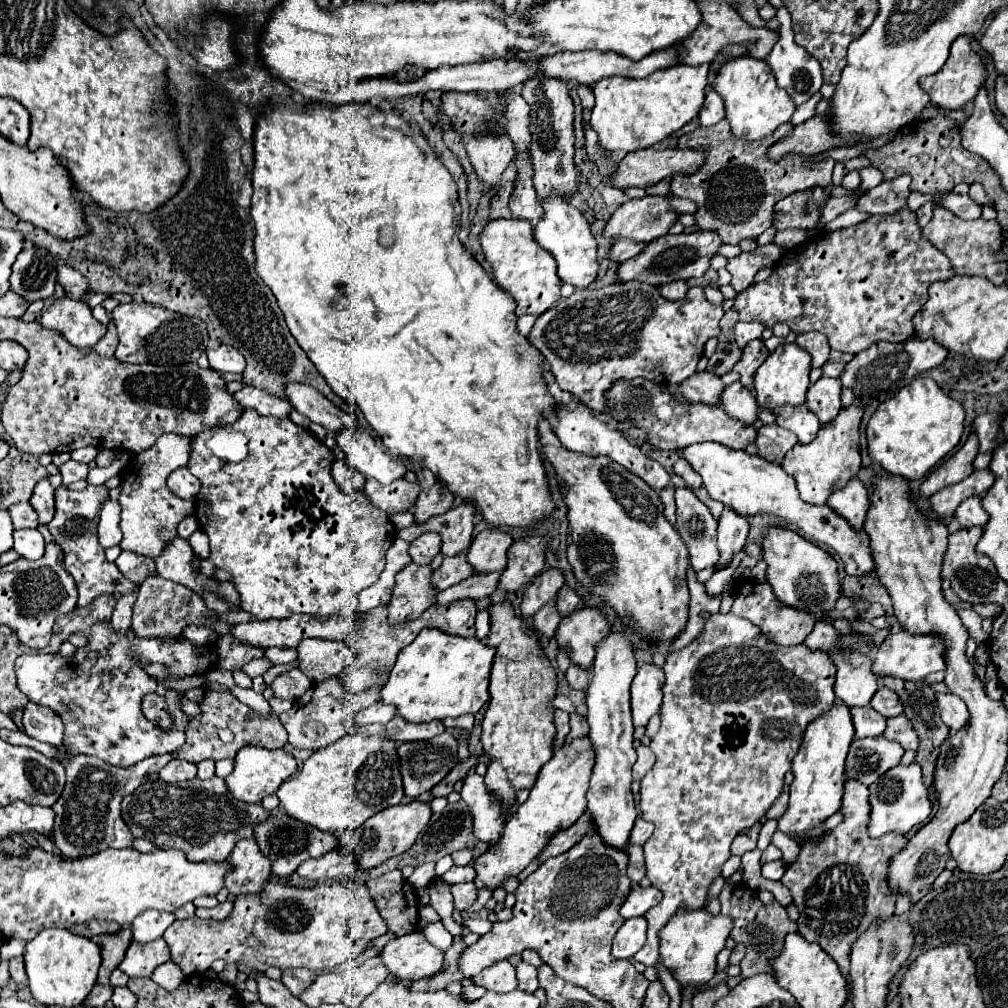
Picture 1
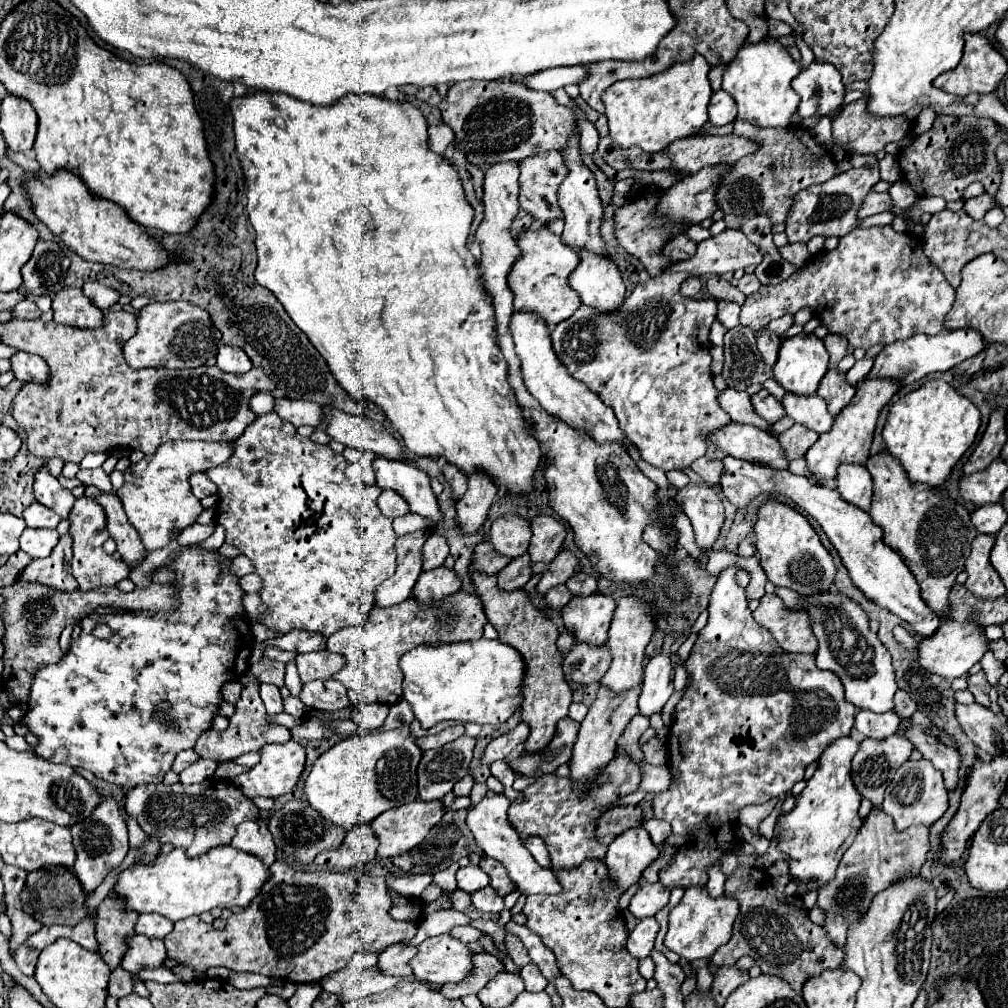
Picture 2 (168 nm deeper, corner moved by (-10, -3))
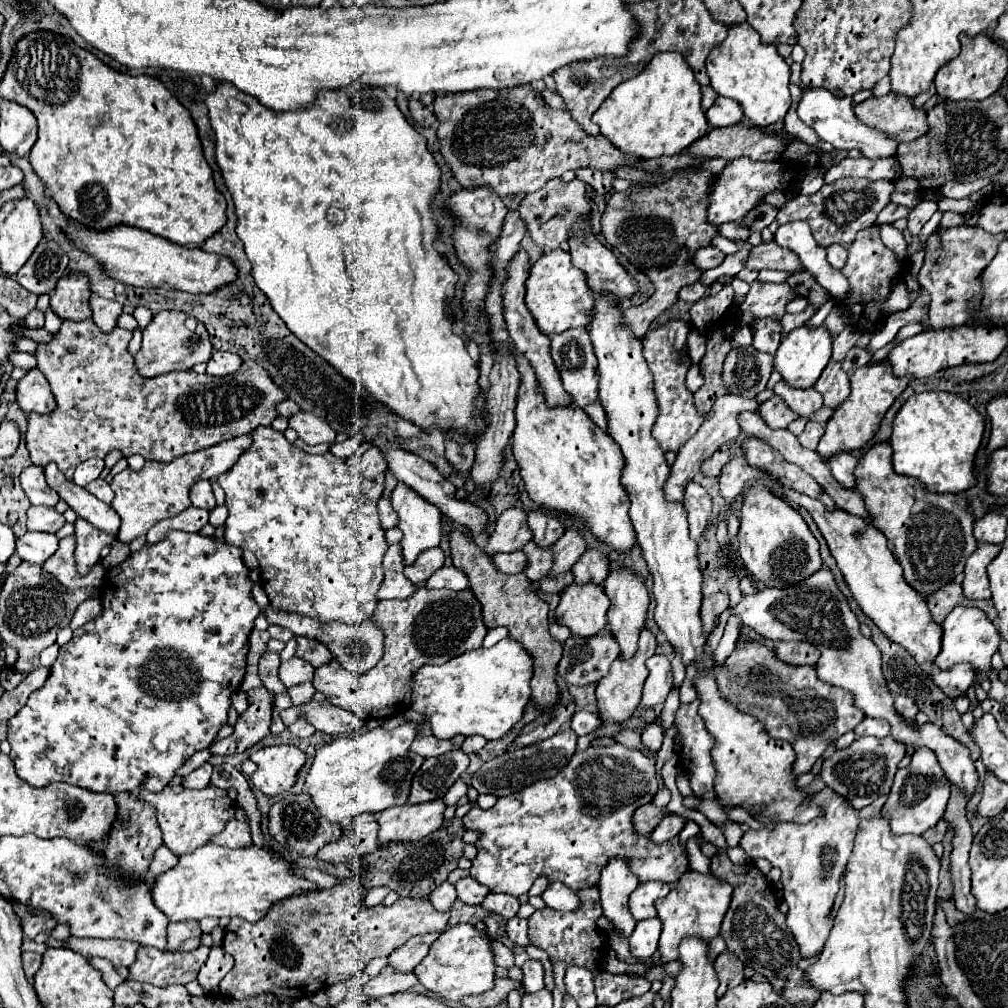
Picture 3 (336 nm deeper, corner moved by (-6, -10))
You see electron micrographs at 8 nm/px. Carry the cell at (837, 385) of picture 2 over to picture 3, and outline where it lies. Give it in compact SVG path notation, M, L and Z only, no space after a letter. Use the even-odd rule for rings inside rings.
M829 362L813 388L823 394L823 404L831 410L843 404L851 392L849 376L843 372L839 362Z

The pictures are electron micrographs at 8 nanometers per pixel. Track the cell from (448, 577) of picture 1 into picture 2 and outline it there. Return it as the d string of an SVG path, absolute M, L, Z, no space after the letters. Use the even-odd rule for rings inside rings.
M489 541L479 543L473 553L473 569L483 571L487 575L497 575L509 563L511 563L511 557L503 557L501 553L497 553Z

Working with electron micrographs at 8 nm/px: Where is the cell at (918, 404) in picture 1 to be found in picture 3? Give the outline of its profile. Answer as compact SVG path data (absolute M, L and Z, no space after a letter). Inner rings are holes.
M921 392L911 396L895 416L889 444L893 448L893 468L897 474L913 476L923 482L931 492L965 492L975 484L973 458L983 438L985 422L981 414L963 398L951 392Z

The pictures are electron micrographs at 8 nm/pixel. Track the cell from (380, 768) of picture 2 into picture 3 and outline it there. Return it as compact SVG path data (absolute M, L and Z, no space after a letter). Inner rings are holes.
M403 724L393 732L375 728L365 734L343 736L317 750L307 772L307 790L319 812L333 824L349 824L357 814L377 814L389 806L407 804L409 788L423 758L409 750L415 724Z

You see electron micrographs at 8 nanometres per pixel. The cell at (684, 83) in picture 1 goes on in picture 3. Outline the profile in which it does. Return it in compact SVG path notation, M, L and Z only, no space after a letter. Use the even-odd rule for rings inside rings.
M665 52L653 56L651 64L641 74L619 84L597 108L593 120L599 124L601 134L625 154L639 158L679 154L709 130L699 88L681 52Z

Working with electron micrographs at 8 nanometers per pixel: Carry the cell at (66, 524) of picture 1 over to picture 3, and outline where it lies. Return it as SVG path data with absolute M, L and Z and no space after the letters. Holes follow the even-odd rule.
M77 518L75 520L75 560L77 560L77 572L85 576L93 566L99 564L101 550L113 542L113 536L101 536L99 530L95 530L87 520Z

